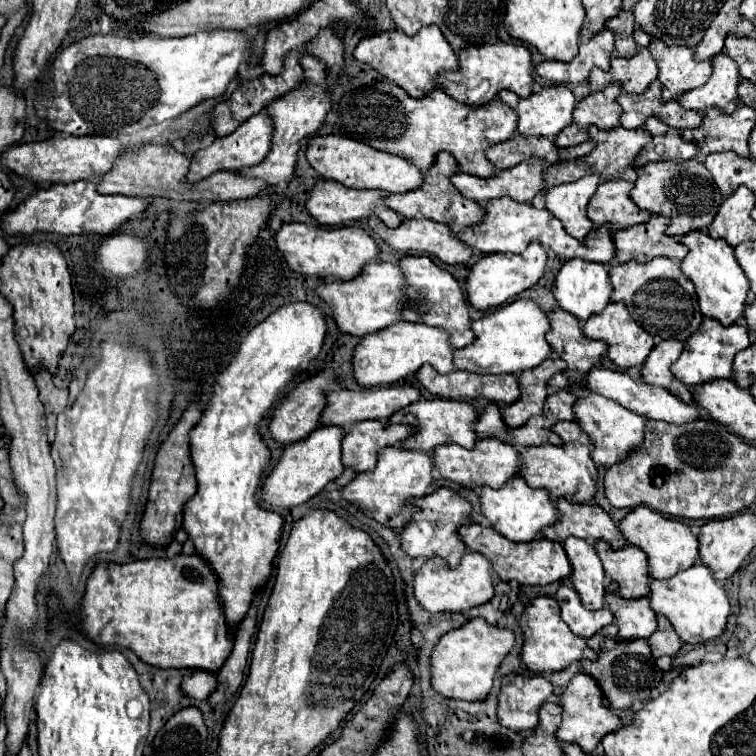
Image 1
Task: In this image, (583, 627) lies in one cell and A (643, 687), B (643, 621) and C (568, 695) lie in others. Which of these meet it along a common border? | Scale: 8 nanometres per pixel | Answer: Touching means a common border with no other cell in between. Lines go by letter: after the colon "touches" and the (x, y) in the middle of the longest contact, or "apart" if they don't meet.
A: touches (599, 631)
B: touches (611, 612)
C: apart

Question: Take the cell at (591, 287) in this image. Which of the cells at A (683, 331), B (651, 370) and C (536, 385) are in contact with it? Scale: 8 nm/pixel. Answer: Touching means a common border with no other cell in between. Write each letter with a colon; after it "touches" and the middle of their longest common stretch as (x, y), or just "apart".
A: touches (610, 283)
B: apart
C: apart

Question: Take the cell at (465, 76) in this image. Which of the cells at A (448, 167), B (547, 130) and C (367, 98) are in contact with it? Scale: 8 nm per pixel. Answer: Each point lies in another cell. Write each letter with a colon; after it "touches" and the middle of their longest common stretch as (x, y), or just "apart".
A: apart
B: touches (514, 93)
C: touches (461, 101)

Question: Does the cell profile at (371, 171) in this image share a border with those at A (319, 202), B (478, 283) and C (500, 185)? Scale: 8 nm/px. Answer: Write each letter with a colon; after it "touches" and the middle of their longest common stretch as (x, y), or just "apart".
A: touches (353, 187)
B: apart
C: apart

